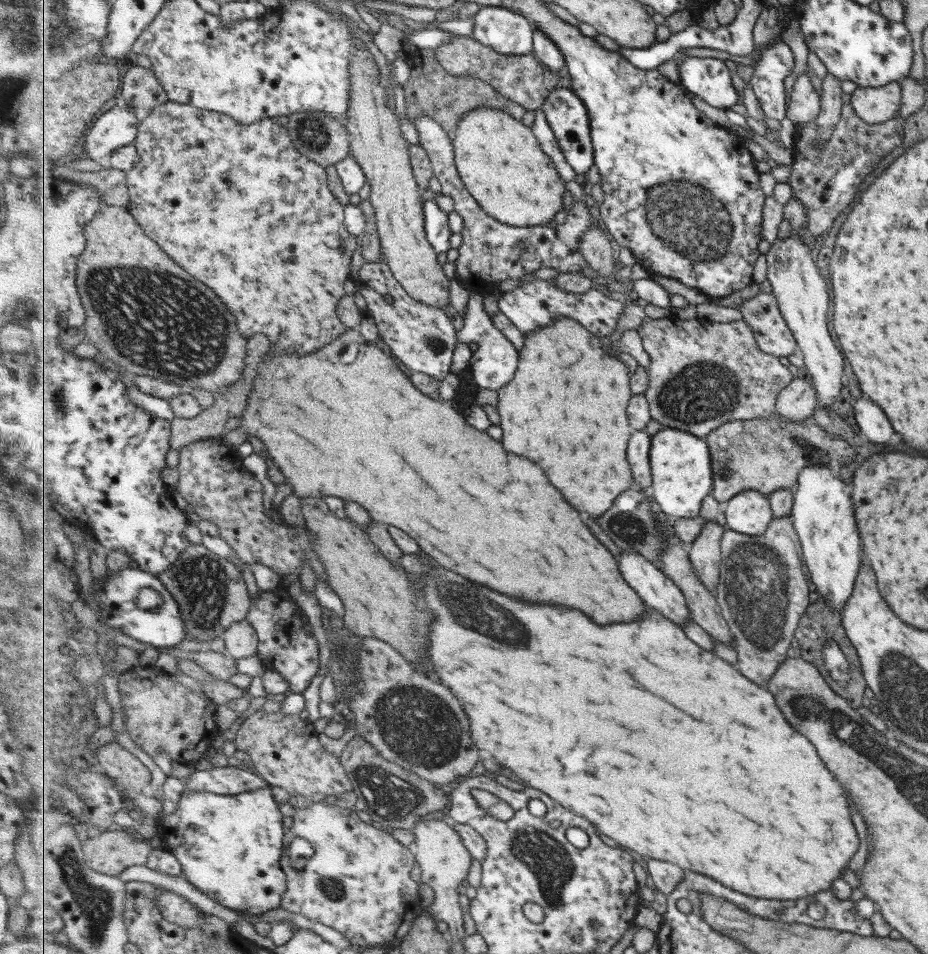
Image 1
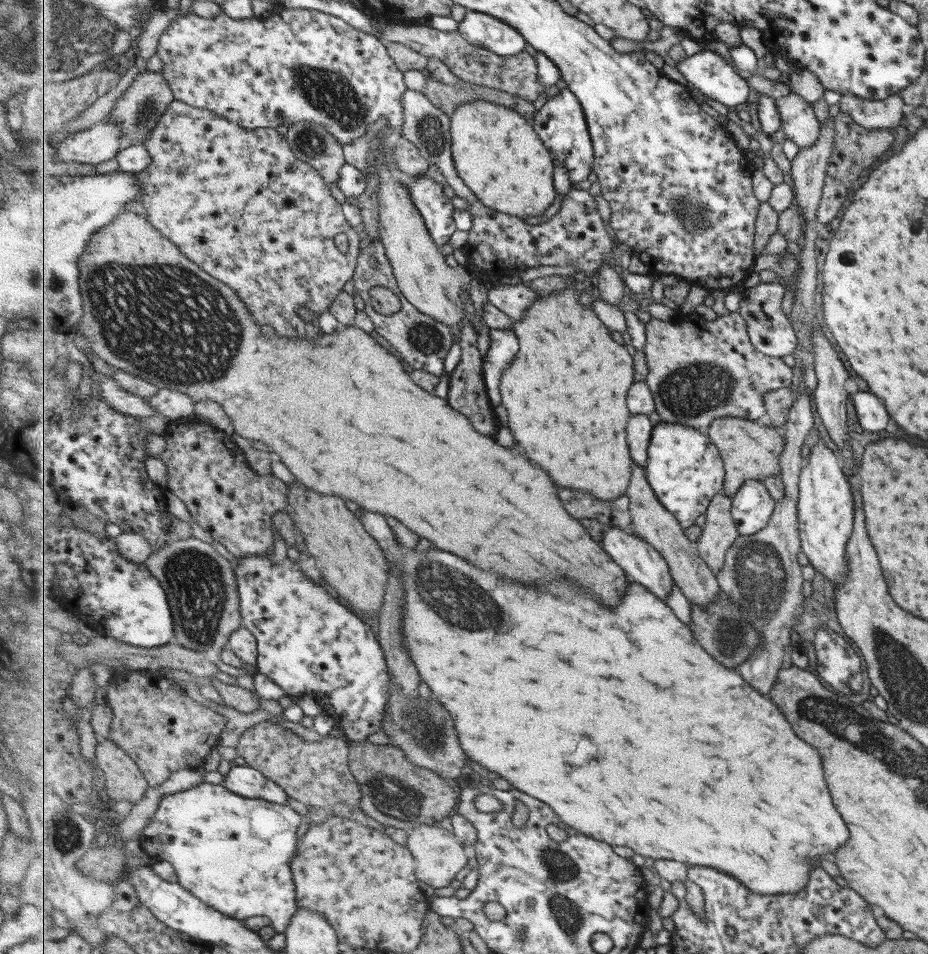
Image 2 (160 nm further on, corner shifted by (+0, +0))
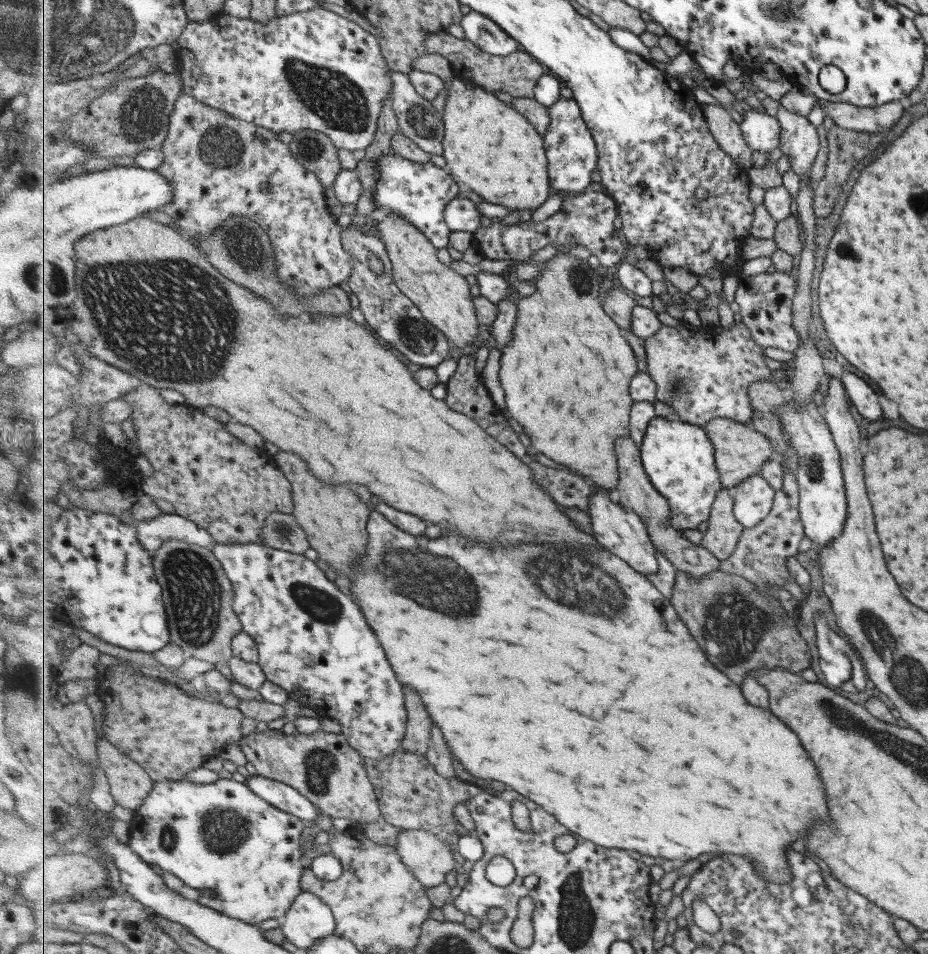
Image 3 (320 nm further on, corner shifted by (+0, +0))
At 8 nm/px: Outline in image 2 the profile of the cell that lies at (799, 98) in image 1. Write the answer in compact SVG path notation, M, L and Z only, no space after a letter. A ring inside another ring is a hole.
M799 91L777 99L786 138L800 149L810 148L820 136L819 122L813 116L812 105L801 99Z

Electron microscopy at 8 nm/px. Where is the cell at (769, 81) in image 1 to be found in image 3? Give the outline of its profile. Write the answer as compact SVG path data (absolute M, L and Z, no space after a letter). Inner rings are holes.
M762 111L747 112L741 123L747 144L755 152L773 152L780 148L781 129L780 120Z

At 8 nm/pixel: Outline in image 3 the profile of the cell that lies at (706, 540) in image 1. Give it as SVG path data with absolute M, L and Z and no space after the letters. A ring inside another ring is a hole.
M722 489L718 493L701 544L722 561L727 560L736 551L745 529L734 513L734 501L731 490Z

